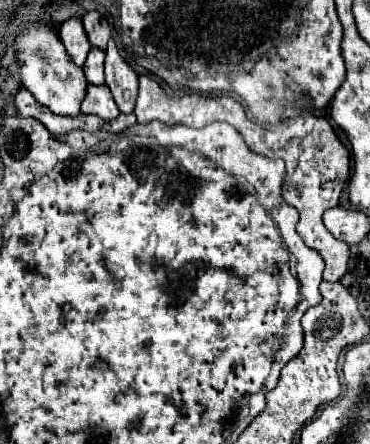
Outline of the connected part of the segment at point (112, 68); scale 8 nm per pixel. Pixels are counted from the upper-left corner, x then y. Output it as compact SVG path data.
M109 40L105 58L105 84L109 86L115 104L123 114L131 114L135 108L139 76L137 72L121 58L113 40Z

